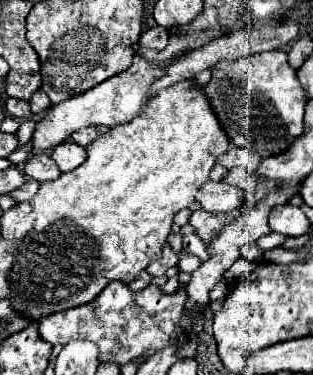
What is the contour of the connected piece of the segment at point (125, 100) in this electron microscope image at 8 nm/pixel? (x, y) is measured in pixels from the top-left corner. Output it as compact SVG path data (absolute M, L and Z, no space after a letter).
M134 56L134 62L128 70L112 76L110 80L104 80L96 88L90 88L70 100L64 100L62 104L50 106L48 112L36 122L36 128L32 132L32 148L36 152L44 152L48 148L54 148L70 138L72 132L86 128L86 126L106 126L114 128L118 124L126 124L126 120L132 120L146 104L148 100L148 88L154 80L164 76L164 68L156 68L148 64L142 56Z

